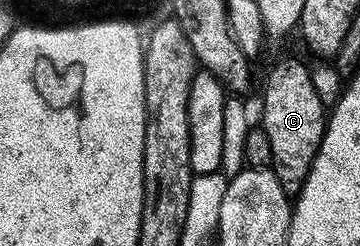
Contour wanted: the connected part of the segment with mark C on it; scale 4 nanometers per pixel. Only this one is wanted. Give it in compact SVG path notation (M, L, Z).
M280 59L276 68L268 75L268 84L264 87L264 120L262 126L266 137L270 137L270 153L272 154L271 170L278 177L282 189L290 197L299 195L304 188L306 177L314 165L314 157L322 145L322 137L326 126L326 110L314 89L313 72L309 64L300 59Z

